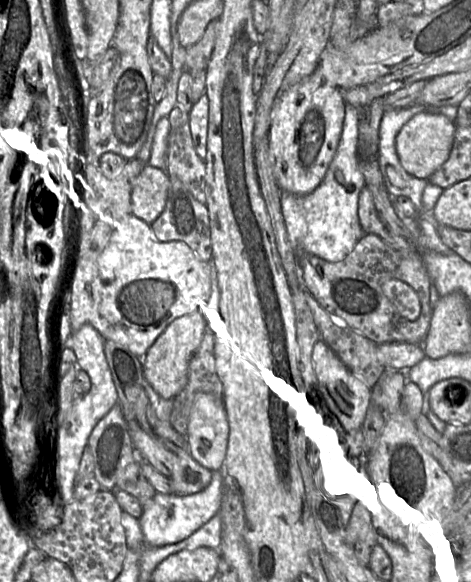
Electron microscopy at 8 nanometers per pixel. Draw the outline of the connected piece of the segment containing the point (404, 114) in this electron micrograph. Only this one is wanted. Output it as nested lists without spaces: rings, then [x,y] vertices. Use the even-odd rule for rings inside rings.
[[[415,102],[402,109],[385,109],[379,126],[379,151],[383,151],[394,166],[405,173],[396,152],[396,136],[403,125],[418,113],[425,112],[425,105]]]

